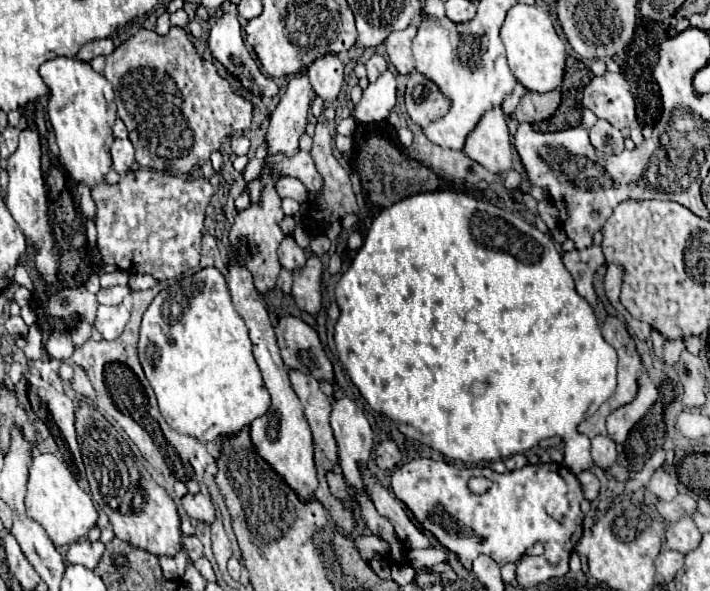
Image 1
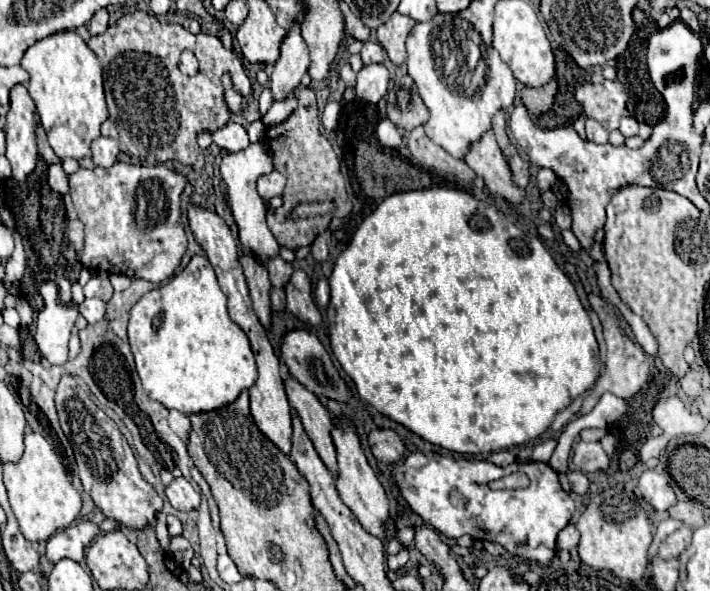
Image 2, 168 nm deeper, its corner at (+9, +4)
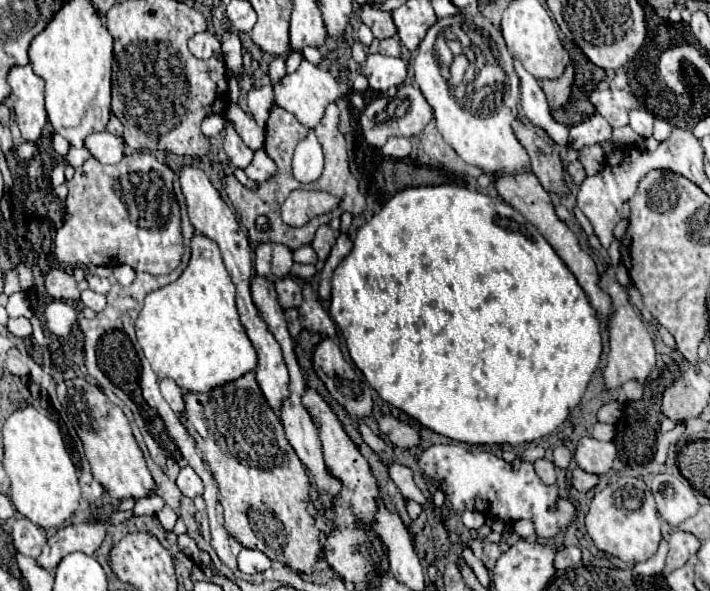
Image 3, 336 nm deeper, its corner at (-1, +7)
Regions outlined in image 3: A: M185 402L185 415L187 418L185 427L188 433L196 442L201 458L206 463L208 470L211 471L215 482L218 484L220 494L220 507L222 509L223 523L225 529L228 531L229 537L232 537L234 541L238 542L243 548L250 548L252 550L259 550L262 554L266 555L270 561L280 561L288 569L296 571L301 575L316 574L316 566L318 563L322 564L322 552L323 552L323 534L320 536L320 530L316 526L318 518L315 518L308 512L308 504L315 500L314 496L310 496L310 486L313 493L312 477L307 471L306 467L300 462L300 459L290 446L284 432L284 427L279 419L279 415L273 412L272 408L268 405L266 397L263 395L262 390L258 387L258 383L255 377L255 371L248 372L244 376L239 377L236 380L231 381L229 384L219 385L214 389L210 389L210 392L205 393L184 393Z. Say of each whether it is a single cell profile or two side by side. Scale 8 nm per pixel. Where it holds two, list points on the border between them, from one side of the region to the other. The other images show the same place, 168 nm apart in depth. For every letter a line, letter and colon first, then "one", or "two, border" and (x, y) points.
A: one

